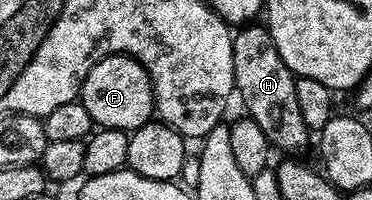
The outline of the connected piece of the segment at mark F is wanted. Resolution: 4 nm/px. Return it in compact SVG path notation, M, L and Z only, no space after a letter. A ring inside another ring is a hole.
M107 55L99 60L81 83L79 101L98 128L113 127L126 133L132 133L150 122L155 111L153 83L149 74L142 63L127 55Z

